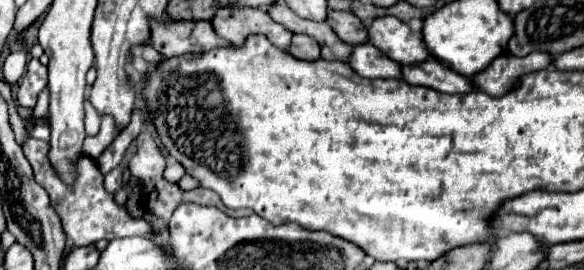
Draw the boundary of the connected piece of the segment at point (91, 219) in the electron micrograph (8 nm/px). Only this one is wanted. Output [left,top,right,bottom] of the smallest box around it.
[23,137,157,247]

